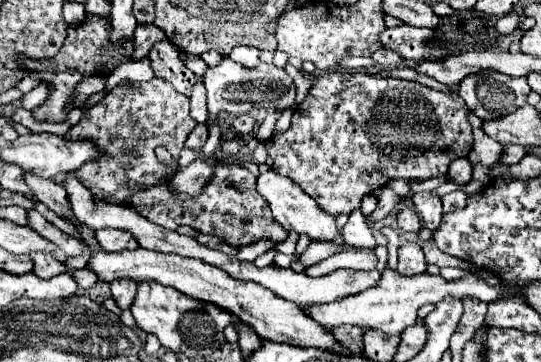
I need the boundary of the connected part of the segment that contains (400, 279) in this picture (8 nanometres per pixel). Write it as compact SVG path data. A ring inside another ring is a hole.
M387 268L377 286L367 288L365 292L357 292L353 296L345 296L341 300L329 302L329 304L311 304L303 312L327 328L337 328L341 324L353 324L353 326L361 326L361 328L377 328L385 334L399 334L399 332L403 332L403 328L415 324L417 310L423 304L437 304L443 296L461 296L461 298L463 296L475 296L483 302L491 302L491 300L495 300L507 292L509 290L503 284L491 288L475 272L461 278L461 280L449 282L443 276L431 276L431 274L401 276L401 274Z

